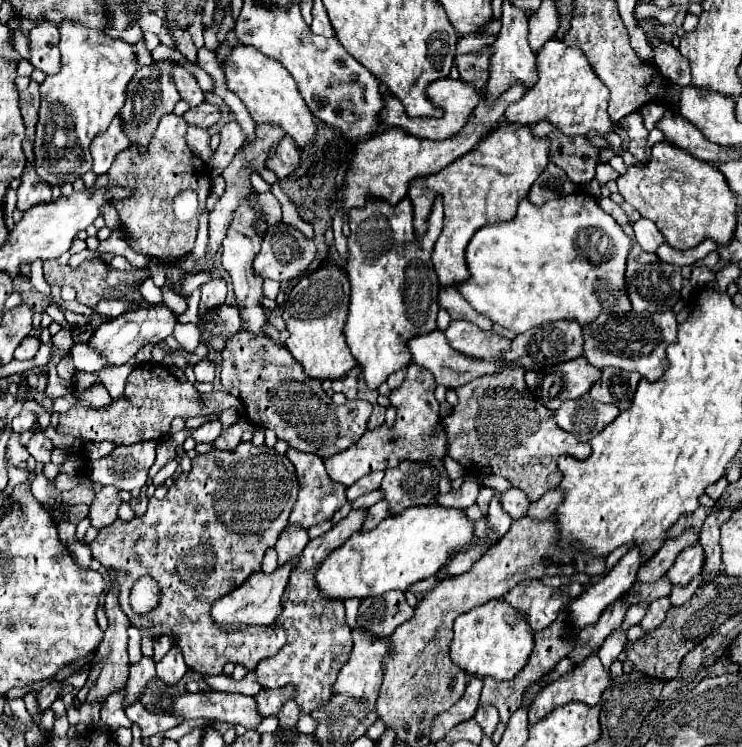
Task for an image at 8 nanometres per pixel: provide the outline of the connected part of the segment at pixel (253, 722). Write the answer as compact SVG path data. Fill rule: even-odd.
M200 691L194 695L187 692L174 697L170 713L182 715L184 719L204 717L226 723L238 723L248 729L256 729L262 721L254 697L238 693L218 693L218 691Z

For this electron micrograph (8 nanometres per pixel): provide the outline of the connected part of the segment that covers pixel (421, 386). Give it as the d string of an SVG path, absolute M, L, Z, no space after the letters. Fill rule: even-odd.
M412 363L406 371L404 383L398 389L394 389L390 395L390 403L396 409L394 427L388 429L386 425L382 425L374 431L366 431L366 435L362 435L346 451L324 459L330 479L350 487L360 477L364 477L372 471L394 468L400 461L406 461L406 459L408 461L428 461L446 475L446 469L442 467L442 459L446 455L448 443L446 443L444 425L438 417L438 401L434 397L434 389L436 389L436 381L434 381L432 373L428 369Z

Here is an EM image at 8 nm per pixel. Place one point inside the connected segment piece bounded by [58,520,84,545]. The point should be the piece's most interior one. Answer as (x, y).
(66, 530)

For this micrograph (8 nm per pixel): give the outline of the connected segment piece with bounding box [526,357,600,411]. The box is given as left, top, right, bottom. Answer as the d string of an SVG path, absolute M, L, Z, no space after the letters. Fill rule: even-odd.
M584 357L560 363L546 371L526 371L526 383L536 401L556 411L562 401L578 399L592 389L600 369L586 363Z

